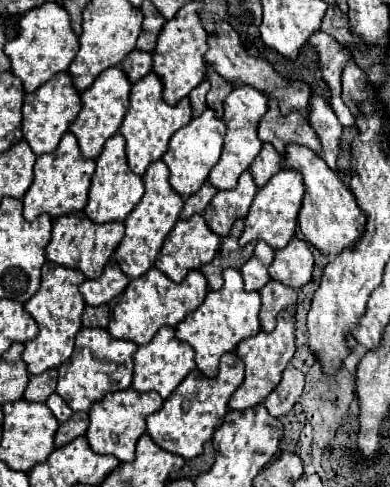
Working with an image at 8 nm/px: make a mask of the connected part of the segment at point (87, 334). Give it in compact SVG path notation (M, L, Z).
M82 327L76 335L74 355L58 369L56 393L70 405L72 411L88 411L94 401L102 399L106 393L128 389L132 383L132 355L136 343L112 339L106 329Z

